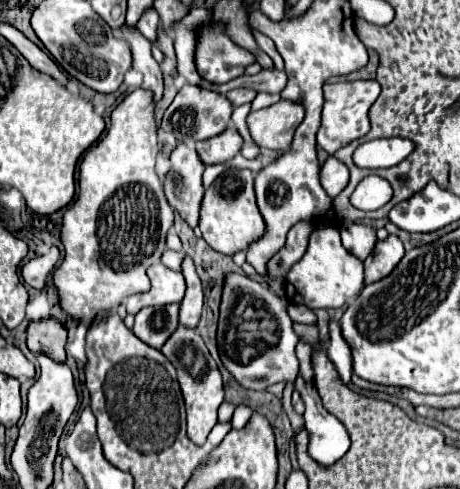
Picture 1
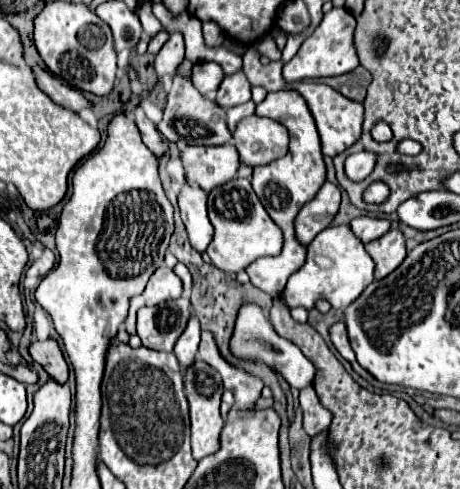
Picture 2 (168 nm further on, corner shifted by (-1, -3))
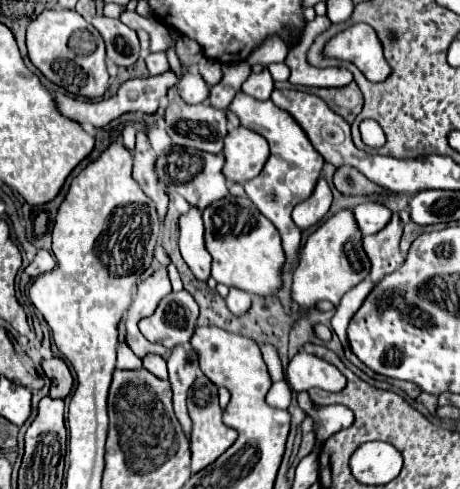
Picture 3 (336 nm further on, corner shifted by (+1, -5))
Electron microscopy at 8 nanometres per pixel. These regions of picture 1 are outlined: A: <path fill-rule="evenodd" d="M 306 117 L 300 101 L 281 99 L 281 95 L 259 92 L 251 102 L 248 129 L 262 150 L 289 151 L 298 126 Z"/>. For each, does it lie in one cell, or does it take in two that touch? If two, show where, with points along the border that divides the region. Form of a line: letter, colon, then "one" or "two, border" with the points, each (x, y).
A: two, border (281, 99), (267, 107), (251, 111)

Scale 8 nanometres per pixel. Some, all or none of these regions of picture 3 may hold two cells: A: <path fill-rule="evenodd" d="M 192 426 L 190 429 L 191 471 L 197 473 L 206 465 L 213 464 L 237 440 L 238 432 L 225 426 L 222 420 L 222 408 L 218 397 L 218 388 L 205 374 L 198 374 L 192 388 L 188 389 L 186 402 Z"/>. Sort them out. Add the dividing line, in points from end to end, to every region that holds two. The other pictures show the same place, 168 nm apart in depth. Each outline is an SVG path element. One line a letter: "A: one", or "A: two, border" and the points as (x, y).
A: one

